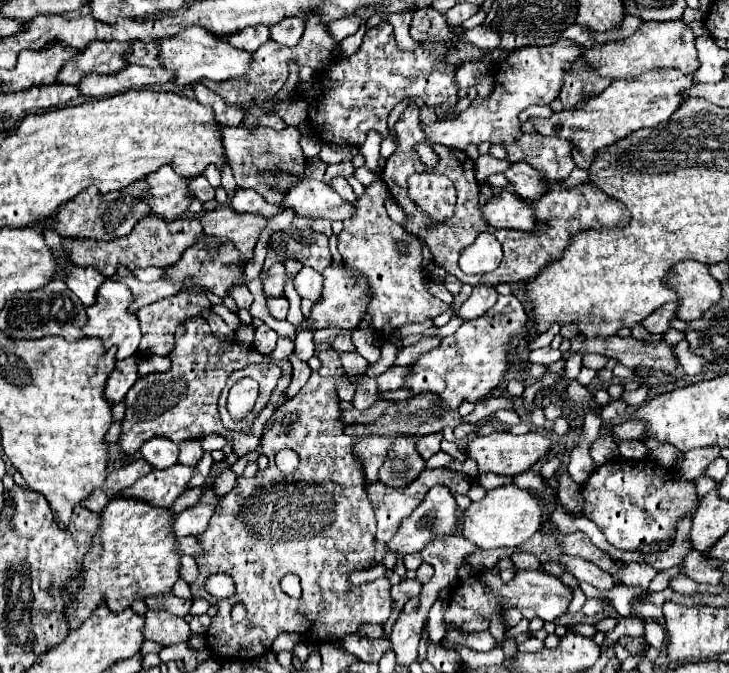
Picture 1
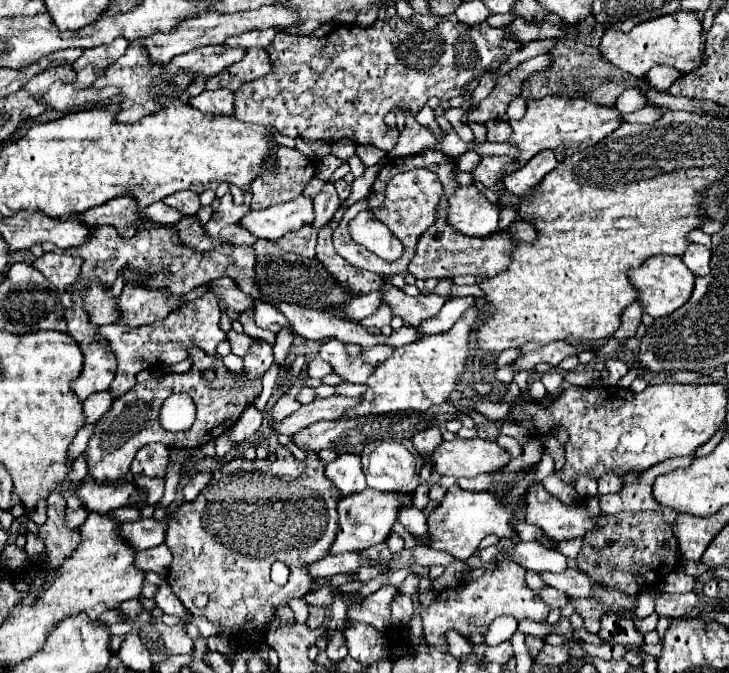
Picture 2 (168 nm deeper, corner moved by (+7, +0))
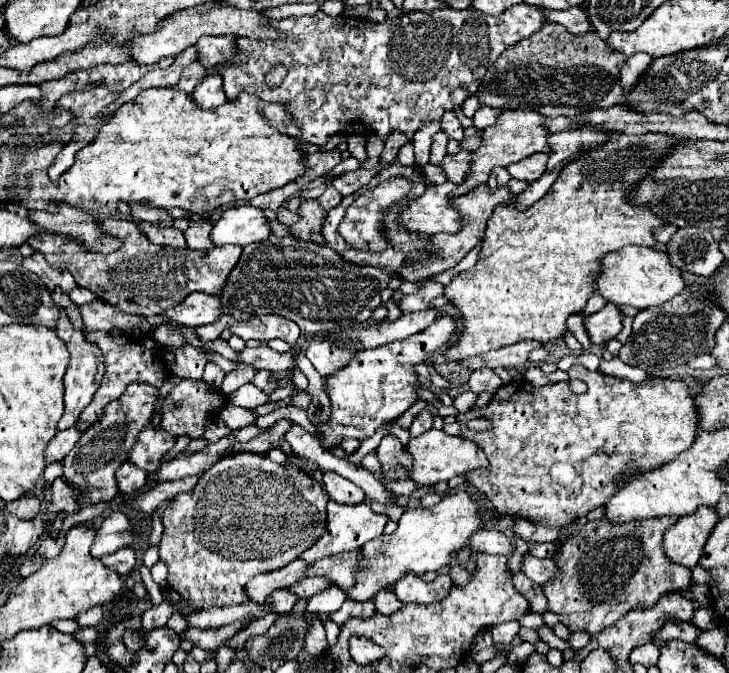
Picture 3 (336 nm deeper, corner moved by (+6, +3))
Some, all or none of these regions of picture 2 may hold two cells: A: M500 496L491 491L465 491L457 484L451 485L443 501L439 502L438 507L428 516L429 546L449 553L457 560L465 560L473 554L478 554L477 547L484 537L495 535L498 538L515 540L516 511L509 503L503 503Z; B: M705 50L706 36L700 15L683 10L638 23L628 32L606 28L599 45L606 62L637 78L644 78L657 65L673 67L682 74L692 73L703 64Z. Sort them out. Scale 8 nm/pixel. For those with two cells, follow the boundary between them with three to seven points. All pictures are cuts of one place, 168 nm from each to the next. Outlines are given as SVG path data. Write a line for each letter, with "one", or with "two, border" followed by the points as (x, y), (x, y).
A: one
B: one

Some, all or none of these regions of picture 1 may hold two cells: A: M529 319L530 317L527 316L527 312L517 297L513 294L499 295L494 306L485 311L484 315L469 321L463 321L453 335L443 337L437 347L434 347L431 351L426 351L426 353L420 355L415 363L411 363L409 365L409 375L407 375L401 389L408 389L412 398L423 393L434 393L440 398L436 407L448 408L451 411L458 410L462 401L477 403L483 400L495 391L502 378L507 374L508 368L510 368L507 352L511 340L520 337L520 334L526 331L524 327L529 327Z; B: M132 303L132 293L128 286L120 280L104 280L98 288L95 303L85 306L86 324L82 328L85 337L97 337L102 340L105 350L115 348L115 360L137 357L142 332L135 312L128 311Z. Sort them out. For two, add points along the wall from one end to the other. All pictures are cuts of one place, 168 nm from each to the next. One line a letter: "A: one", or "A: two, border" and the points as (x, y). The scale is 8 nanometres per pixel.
A: one
B: one

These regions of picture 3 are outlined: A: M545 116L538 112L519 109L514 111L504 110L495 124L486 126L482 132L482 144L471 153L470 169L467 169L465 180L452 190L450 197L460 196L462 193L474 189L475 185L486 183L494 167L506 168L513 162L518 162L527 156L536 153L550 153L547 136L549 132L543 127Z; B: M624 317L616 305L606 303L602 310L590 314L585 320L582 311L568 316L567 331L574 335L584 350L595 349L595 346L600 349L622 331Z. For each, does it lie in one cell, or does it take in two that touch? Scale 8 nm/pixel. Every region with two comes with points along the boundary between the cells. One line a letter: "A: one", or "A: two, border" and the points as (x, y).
A: one
B: two, border (584, 320), (585, 334), (592, 347)

